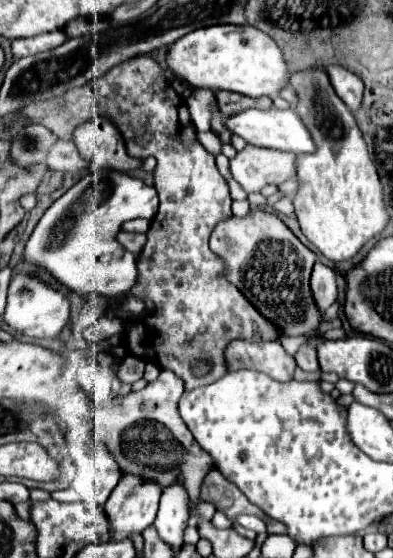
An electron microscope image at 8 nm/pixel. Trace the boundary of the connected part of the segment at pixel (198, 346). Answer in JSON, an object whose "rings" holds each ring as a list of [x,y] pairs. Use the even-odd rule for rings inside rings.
{"rings":[[[138,55],[112,67],[100,79],[88,81],[84,87],[30,103],[18,115],[30,123],[46,125],[66,141],[74,141],[72,133],[78,125],[94,117],[104,117],[120,131],[130,157],[145,159],[152,155],[158,161],[154,187],[160,195],[160,209],[150,223],[148,241],[138,255],[136,285],[126,295],[110,299],[108,309],[118,309],[128,295],[140,297],[146,305],[144,313],[122,321],[128,329],[124,339],[126,351],[174,371],[184,381],[184,389],[192,391],[228,373],[224,351],[230,341],[278,341],[280,331],[226,279],[222,257],[208,247],[216,223],[232,215],[232,199],[226,179],[216,169],[214,155],[198,141],[184,103],[184,97],[166,81],[164,69],[152,57]],[[194,359],[210,359],[212,371],[204,377],[194,377],[190,373]]]}

